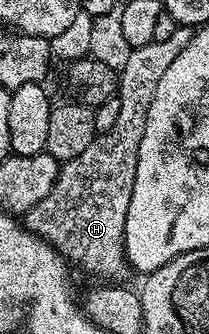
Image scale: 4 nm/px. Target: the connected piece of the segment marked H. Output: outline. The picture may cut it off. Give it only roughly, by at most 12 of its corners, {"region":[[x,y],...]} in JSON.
{"region":[[193,30],[128,51],[119,116],[23,225],[109,284],[127,208],[147,108]]}

